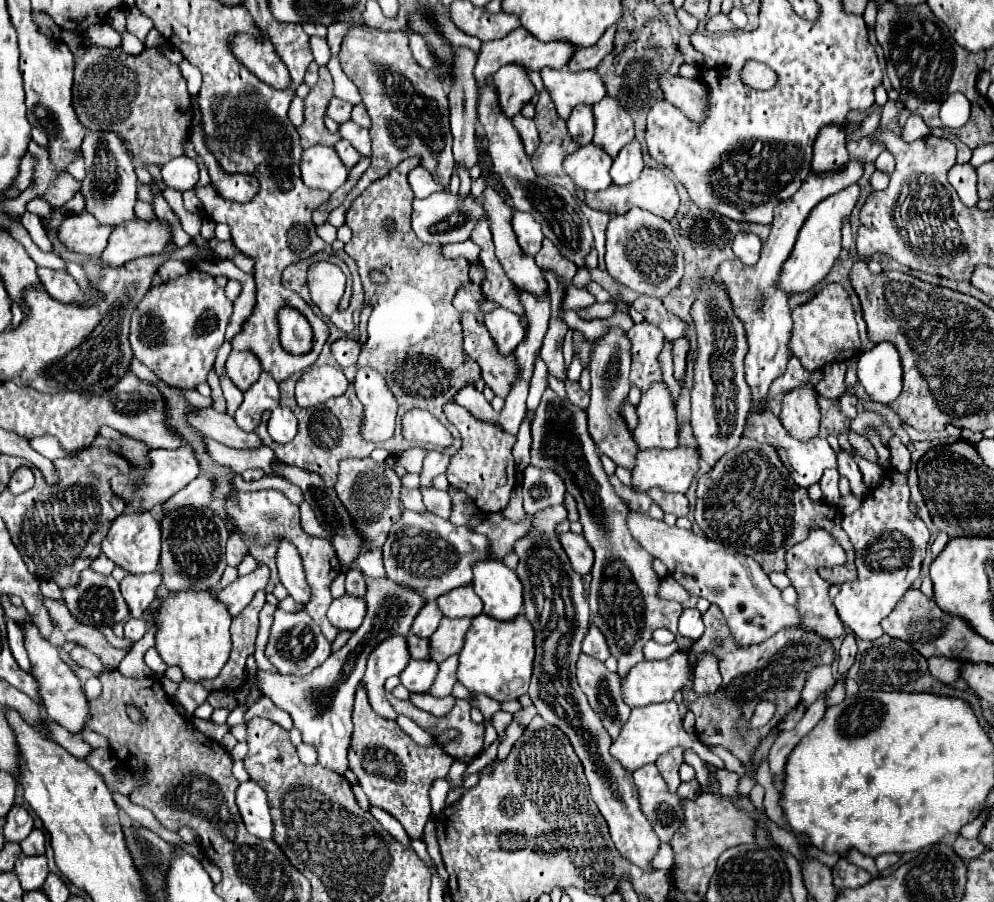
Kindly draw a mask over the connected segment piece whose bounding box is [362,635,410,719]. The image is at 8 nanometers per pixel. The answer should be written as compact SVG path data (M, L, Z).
M398 635L382 641L368 657L366 673L362 677L362 687L366 687L370 707L386 719L396 719L398 713L386 699L384 683L388 677L400 675L406 669L408 661L410 661L408 643L404 637L398 637Z

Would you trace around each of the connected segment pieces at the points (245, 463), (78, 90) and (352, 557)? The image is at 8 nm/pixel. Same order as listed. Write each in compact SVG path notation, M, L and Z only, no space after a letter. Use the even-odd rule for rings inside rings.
M202 437L204 449L210 455L210 459L222 467L230 467L234 473L242 473L246 469L262 469L266 477L278 475L272 465L276 463L276 455L266 445L260 445L258 449L232 449L224 447L218 441L212 441L208 437Z
M62 31L62 39L72 49L76 61L72 105L88 131L116 133L128 143L132 159L142 165L164 165L182 155L192 111L186 81L178 65L160 55L158 49L144 49L140 55L130 55L122 47L80 47L82 39L76 33Z
M278 461L278 465L276 465L276 469L278 469L280 473L284 473L284 477L286 477L288 481L292 481L294 485L298 485L298 487L302 489L306 503L314 509L314 513L316 513L318 521L322 523L322 527L334 537L334 547L336 547L336 555L338 555L340 563L344 563L344 565L354 563L354 561L356 561L356 555L362 551L362 537L356 533L356 529L354 529L354 525L352 525L352 519L348 517L348 511L346 511L344 505L340 503L336 491L334 491L334 489L328 489L328 487L324 485L324 481L320 479L320 475L316 475L316 473L310 473L310 471L292 467L292 465L284 465L284 463L280 463L280 461Z

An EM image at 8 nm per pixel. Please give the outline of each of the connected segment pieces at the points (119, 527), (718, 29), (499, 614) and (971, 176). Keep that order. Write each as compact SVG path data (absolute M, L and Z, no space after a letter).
M128 511L126 515L120 515L112 521L108 535L102 541L102 553L118 567L122 567L126 573L140 575L150 573L156 569L160 561L160 527L158 521L152 517L152 513L138 513Z
M720 13L720 15L716 15L716 17L710 17L710 19L708 19L706 29L713 33L724 33L732 31L732 29L734 29L734 25L730 23L730 19L728 19L726 15L722 15L722 13Z
M490 557L474 565L472 587L484 601L484 613L498 621L512 621L522 613L522 585L502 559Z
M970 163L964 165L954 165L948 173L948 181L950 185L956 189L960 201L966 207L974 207L978 201L978 193L976 193L976 171Z

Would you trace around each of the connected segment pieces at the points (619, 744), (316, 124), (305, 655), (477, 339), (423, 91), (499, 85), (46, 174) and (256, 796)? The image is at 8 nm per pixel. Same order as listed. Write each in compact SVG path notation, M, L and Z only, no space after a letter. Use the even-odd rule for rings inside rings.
M666 701L666 703L654 703L654 705L646 705L640 709L632 709L630 719L624 723L620 735L612 741L610 753L612 757L616 757L616 761L620 761L620 765L634 773L636 769L640 769L642 765L648 763L656 763L656 759L674 749L674 747L682 747L682 749L694 749L706 763L712 763L712 751L704 749L704 745L700 745L700 741L694 735L688 735L682 727L682 719L678 713L678 705L674 701Z
M320 67L318 83L304 99L304 123L298 127L302 149L308 149L316 143L334 145L336 141L340 141L338 133L330 133L324 127L324 113L330 99L334 97L332 91L334 91L334 83L332 83L330 71L326 67Z
M276 609L264 655L282 675L306 675L326 661L326 657L330 655L330 643L322 635L316 621L312 621L312 617L308 617L304 609L296 613L286 613L282 609Z
M460 313L460 323L464 331L464 351L480 365L486 385L498 397L506 397L510 393L512 381L516 379L514 353L510 353L508 357L498 355L486 325L480 323L474 313Z
M366 25L352 27L342 41L342 51L338 57L344 73L360 89L362 101L372 119L372 165L348 193L344 203L330 213L328 223L340 227L352 201L370 185L368 181L384 177L406 157L418 155L420 165L448 189L454 173L452 133L448 129L448 95L444 93L444 87L436 79L434 71L426 71L414 61L404 29L386 33Z
M504 65L498 69L492 75L492 85L498 93L498 105L508 119L518 115L536 93L528 71L520 65Z
M34 141L30 143L28 151L32 151L32 155L38 157L38 167L34 171L34 183L20 193L16 199L12 199L10 203L4 203L4 207L8 209L8 213L14 215L22 215L24 207L30 199L44 199L52 209L60 209L68 199L72 199L74 193L78 193L80 183L68 175L66 171L56 169L46 155L46 149L42 149L40 145L36 145Z
M254 781L240 783L236 789L236 805L246 829L252 835L260 839L272 837L272 819L268 811L268 799L260 785L256 785Z

